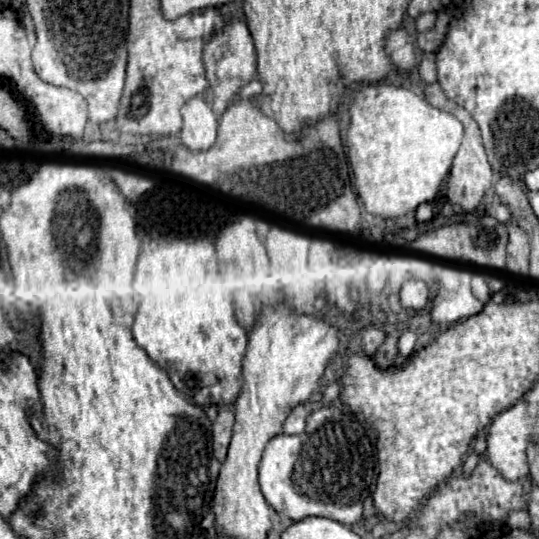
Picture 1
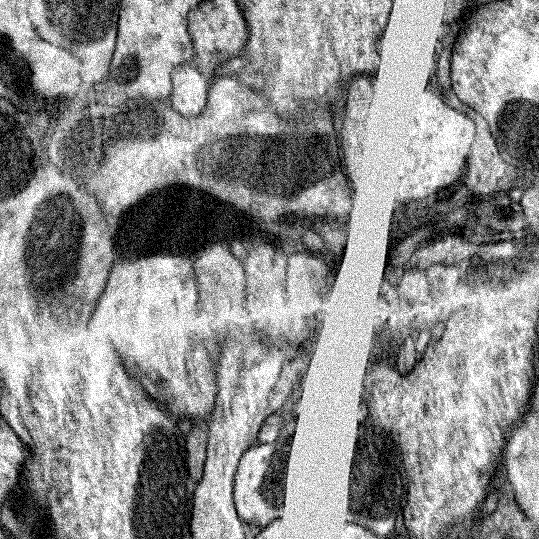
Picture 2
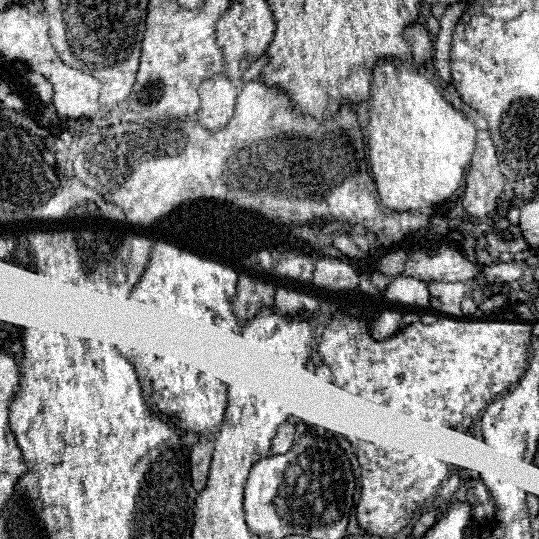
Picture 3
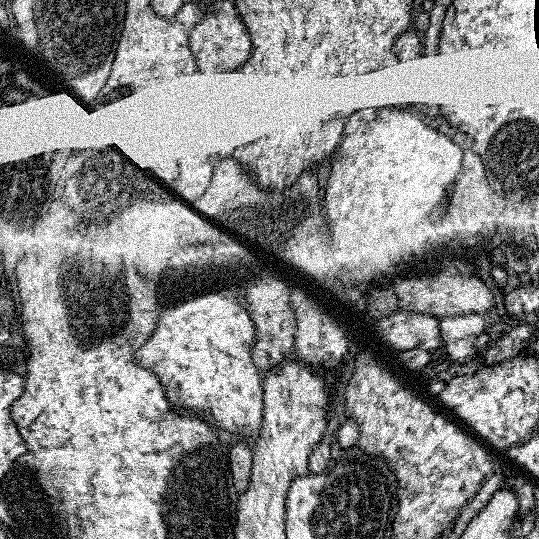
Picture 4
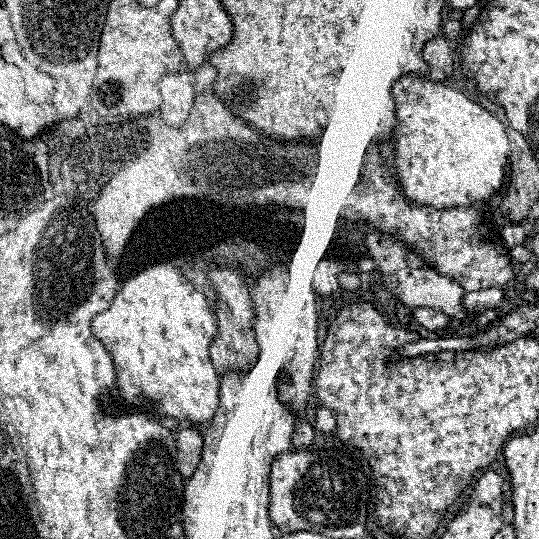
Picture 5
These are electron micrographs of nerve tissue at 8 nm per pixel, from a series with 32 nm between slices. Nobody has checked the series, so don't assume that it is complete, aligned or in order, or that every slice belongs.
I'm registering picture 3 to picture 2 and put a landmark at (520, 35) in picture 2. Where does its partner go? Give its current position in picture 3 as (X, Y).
(531, 21)

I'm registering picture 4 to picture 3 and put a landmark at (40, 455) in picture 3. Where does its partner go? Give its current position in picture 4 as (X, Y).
(42, 442)

